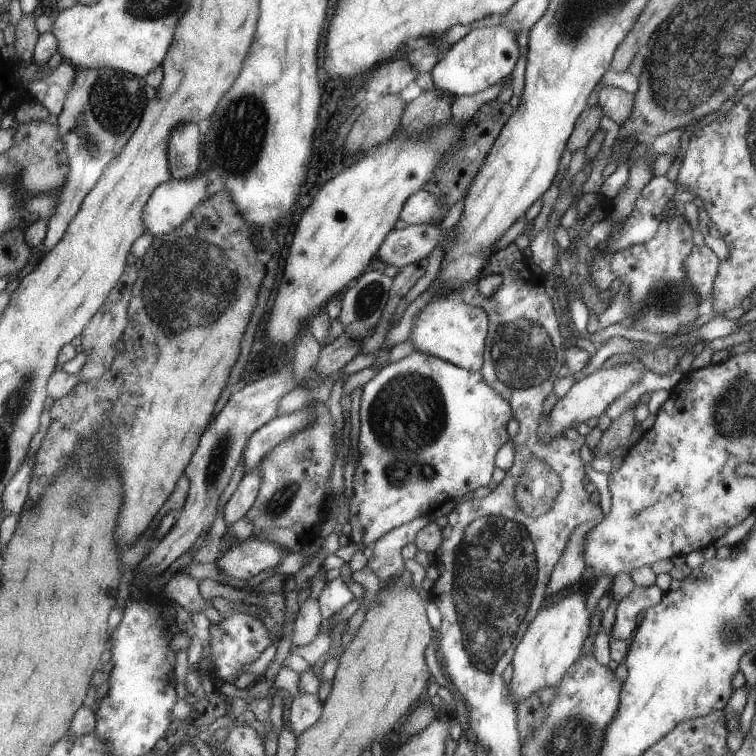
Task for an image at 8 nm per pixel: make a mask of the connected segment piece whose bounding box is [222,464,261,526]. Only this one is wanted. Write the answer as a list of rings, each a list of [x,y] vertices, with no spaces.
[[[257,464],[249,472],[243,473],[235,491],[223,505],[222,517],[226,526],[239,520],[251,508],[260,484]]]

